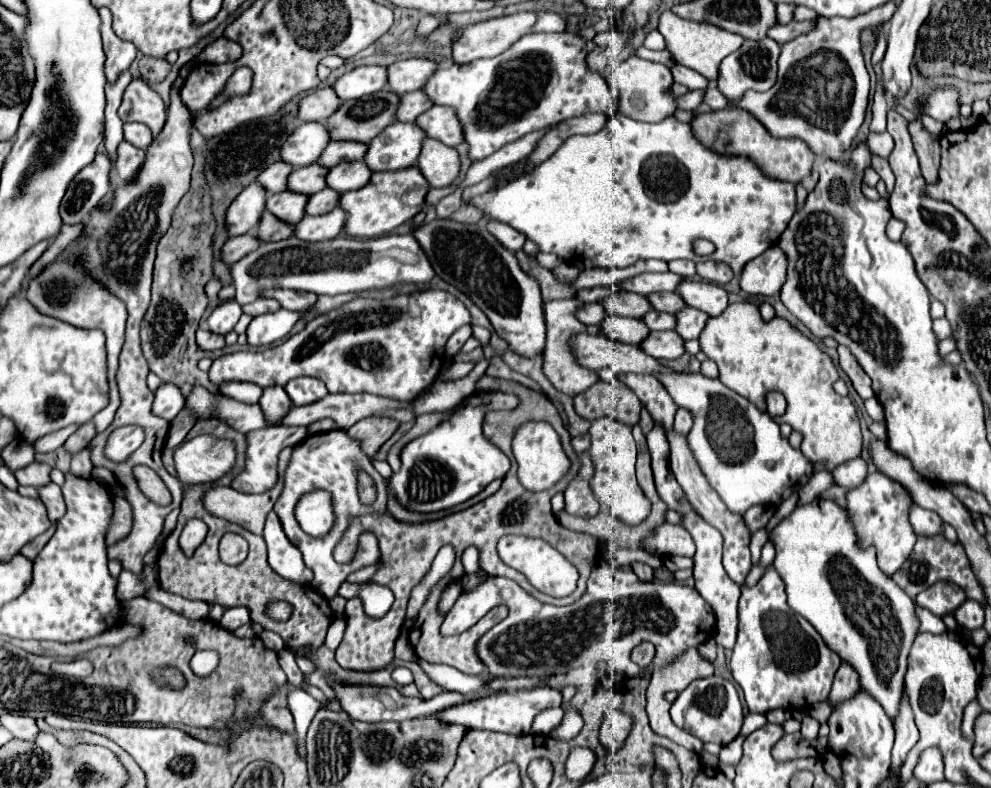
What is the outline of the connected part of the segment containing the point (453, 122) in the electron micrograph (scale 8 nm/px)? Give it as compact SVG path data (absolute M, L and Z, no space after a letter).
M434 106L428 112L420 114L416 124L428 132L428 138L442 140L448 146L458 146L466 142L462 122L458 118L458 112L450 106Z

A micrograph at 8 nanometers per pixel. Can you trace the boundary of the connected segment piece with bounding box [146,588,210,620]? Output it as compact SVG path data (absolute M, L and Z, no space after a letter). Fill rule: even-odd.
M150 588L150 592L146 592L146 596L152 596L152 600L164 604L166 608L186 616L186 618L192 618L192 620L200 620L200 618L206 618L208 616L208 610L210 610L210 604L208 602L194 602L194 600L186 600L182 596L176 596L176 594L170 594L162 588Z

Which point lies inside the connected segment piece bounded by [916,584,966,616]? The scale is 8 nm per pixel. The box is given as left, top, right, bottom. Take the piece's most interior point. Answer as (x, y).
(932, 598)

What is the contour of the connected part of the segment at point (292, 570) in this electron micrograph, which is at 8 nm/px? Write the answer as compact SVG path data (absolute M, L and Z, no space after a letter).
M270 512L266 518L264 540L268 544L268 564L278 576L292 580L296 584L312 582L312 572L306 568L306 564L304 564L300 552L294 548L294 544L290 540L286 540L276 512Z

